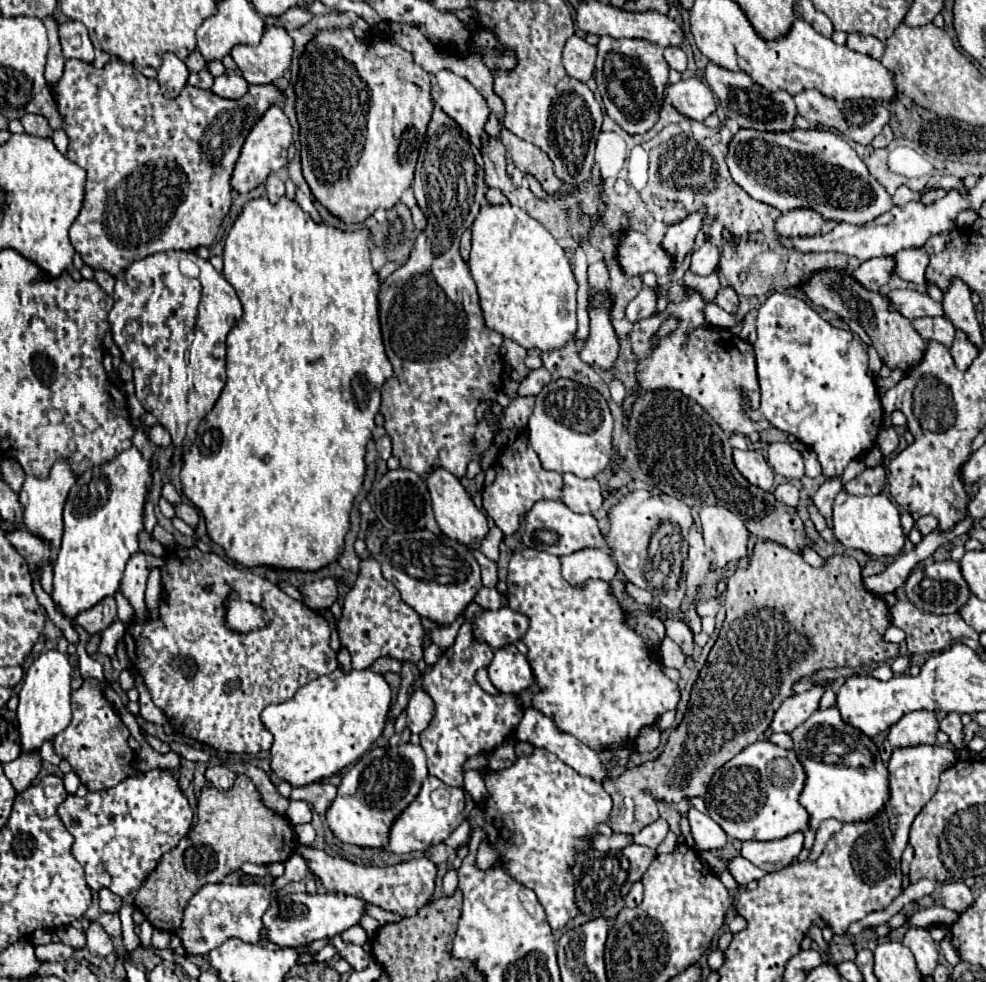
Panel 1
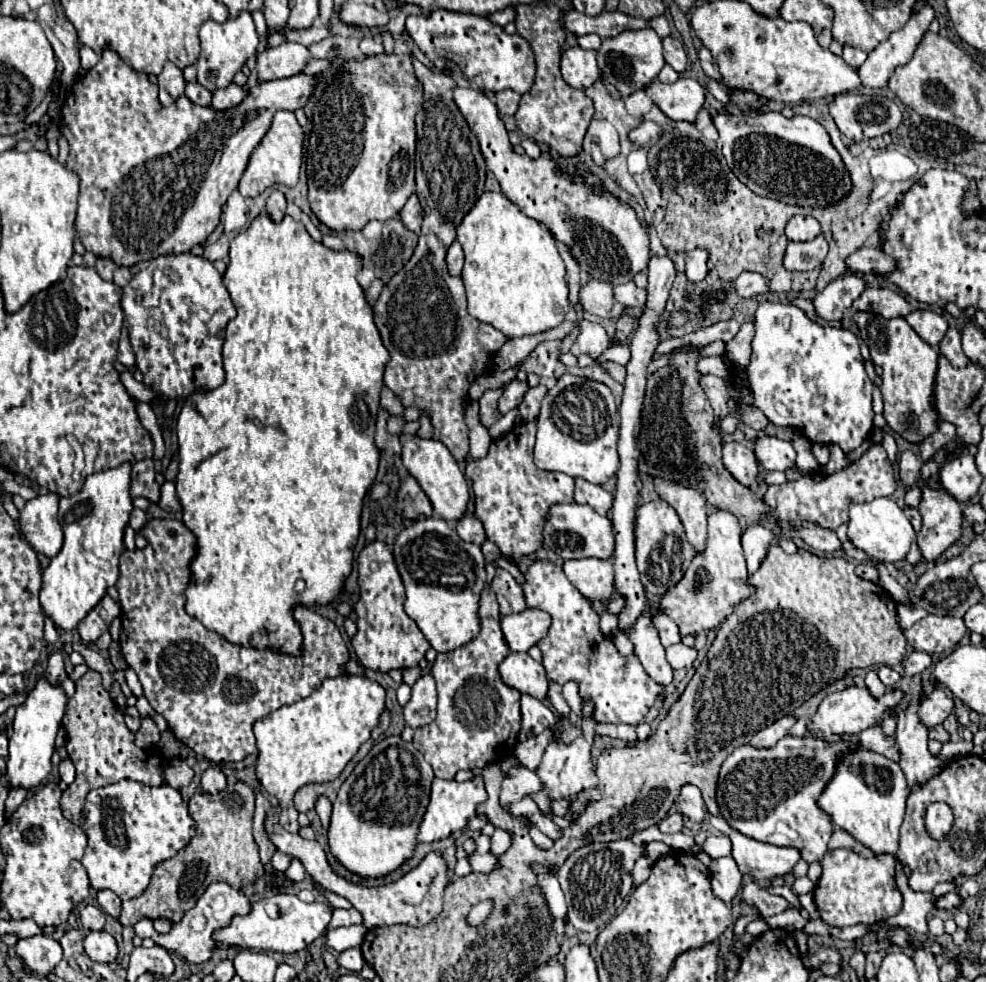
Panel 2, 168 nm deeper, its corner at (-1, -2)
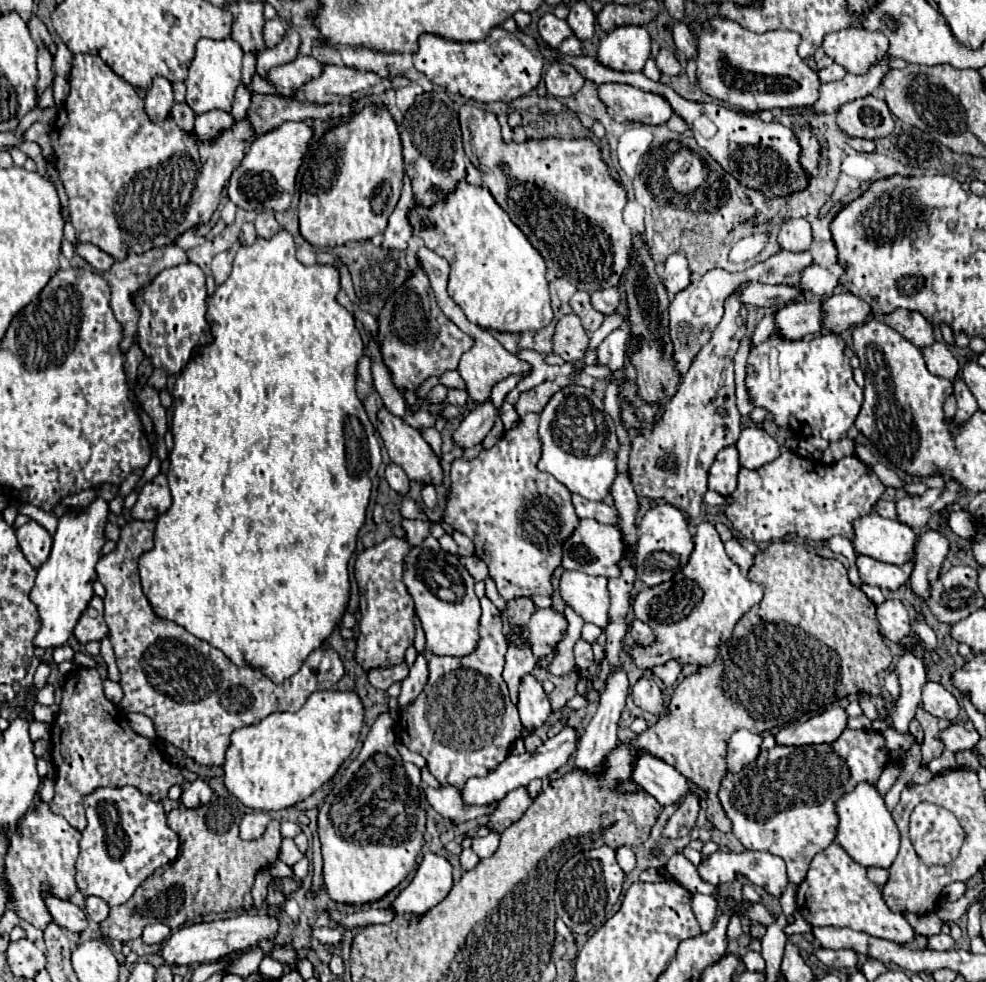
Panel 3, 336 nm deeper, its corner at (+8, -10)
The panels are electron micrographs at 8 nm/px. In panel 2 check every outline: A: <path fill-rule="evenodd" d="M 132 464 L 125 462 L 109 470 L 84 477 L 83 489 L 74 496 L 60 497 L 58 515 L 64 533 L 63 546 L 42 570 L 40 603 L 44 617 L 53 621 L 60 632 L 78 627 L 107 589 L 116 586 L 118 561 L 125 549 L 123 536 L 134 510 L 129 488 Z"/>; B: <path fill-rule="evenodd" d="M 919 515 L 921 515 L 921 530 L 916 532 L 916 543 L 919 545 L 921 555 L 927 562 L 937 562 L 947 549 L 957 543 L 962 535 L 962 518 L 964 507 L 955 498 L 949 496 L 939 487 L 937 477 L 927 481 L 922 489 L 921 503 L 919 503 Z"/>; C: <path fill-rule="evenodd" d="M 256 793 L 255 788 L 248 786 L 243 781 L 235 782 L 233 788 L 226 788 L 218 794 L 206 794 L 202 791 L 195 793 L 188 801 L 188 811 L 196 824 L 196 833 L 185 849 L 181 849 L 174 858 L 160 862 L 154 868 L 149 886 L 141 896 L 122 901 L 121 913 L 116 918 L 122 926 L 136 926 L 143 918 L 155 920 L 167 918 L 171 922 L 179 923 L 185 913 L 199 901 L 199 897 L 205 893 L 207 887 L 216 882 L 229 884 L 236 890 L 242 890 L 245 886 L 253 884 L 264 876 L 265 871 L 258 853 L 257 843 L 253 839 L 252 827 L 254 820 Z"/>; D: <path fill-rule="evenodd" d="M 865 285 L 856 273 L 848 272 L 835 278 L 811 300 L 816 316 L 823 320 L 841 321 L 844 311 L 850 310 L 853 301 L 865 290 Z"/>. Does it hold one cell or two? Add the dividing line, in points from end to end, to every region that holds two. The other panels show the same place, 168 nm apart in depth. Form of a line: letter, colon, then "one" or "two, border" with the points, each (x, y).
A: one
B: one
C: one
D: one

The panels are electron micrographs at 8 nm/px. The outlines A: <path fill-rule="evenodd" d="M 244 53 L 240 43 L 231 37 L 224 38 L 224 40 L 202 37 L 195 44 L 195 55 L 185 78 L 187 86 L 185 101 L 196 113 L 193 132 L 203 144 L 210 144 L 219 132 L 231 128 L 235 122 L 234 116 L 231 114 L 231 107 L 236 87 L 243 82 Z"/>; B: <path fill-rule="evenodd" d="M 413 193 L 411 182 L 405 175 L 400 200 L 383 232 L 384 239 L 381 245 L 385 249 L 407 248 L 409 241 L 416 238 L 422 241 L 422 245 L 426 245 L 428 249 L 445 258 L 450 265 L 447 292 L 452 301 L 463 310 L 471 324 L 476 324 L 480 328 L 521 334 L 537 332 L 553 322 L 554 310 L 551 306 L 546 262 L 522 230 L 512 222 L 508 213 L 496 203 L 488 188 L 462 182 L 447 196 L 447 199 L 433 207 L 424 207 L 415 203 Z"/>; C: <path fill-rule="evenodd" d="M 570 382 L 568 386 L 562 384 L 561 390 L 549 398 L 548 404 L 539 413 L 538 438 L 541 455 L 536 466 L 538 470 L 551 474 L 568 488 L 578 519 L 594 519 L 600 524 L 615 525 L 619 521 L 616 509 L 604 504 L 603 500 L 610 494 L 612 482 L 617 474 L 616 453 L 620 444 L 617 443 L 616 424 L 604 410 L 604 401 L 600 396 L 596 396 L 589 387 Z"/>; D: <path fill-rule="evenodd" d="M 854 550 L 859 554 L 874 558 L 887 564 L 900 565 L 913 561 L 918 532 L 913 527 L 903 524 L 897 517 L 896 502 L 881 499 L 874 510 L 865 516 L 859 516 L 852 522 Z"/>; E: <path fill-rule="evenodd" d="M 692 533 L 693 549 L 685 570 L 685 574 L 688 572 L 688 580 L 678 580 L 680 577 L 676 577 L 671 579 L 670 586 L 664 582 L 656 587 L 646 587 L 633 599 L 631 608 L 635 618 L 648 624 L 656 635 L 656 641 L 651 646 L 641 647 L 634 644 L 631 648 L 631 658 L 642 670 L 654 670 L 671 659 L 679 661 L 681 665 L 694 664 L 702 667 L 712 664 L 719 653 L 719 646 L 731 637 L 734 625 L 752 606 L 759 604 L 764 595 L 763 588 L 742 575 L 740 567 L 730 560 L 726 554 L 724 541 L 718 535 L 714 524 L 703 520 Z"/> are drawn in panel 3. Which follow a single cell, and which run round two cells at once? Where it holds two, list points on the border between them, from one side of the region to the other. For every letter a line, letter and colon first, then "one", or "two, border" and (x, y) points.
A: two, border (230, 111), (215, 108), (196, 115)
B: two, border (415, 203), (408, 214), (413, 237)
C: two, border (571, 493), (578, 493), (588, 499), (602, 501)
D: two, border (875, 508), (883, 517), (898, 521)
E: one

